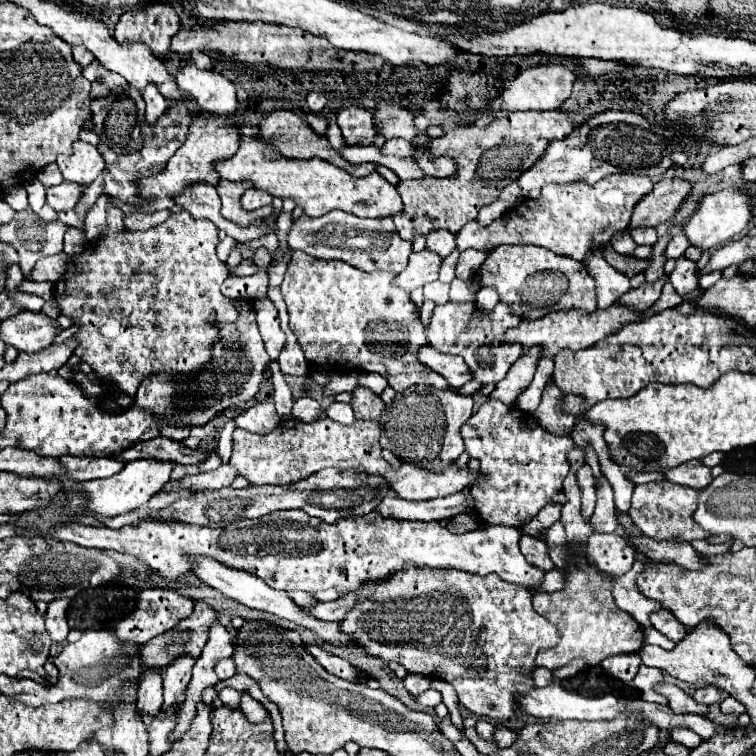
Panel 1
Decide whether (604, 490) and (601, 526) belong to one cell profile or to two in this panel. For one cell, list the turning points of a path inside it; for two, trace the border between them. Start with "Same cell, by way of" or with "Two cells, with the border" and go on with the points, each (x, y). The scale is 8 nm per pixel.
Same cell, by way of (603, 509)

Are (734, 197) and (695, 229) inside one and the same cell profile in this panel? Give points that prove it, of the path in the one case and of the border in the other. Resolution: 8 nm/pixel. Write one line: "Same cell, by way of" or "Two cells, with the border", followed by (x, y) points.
Same cell, by way of (720, 216)

